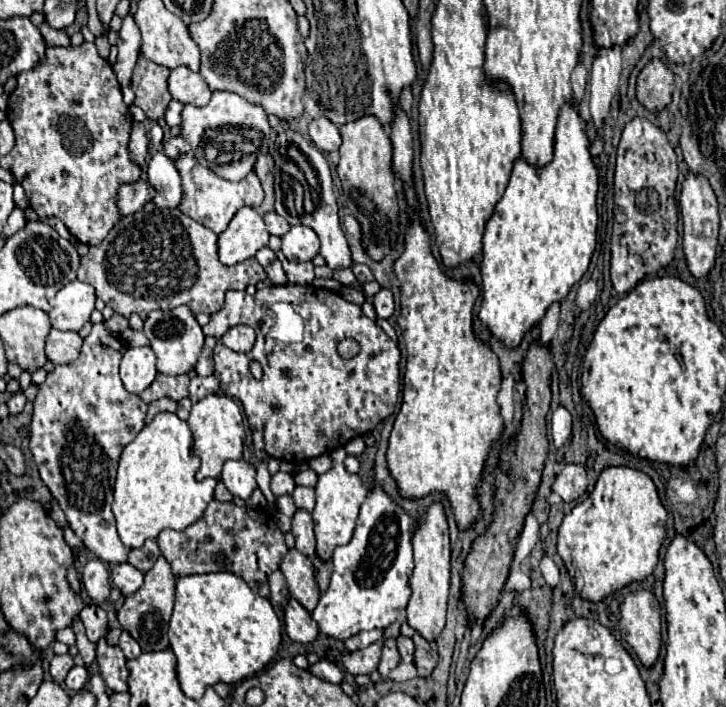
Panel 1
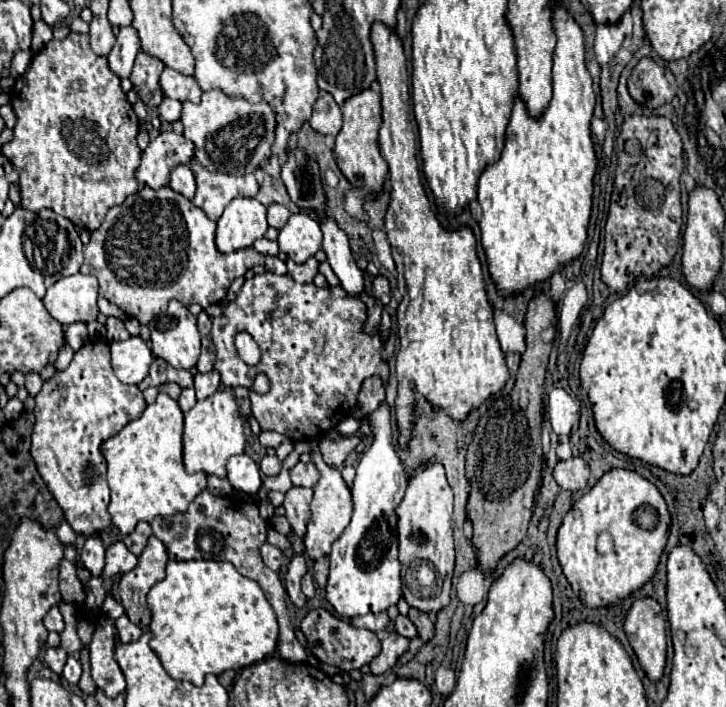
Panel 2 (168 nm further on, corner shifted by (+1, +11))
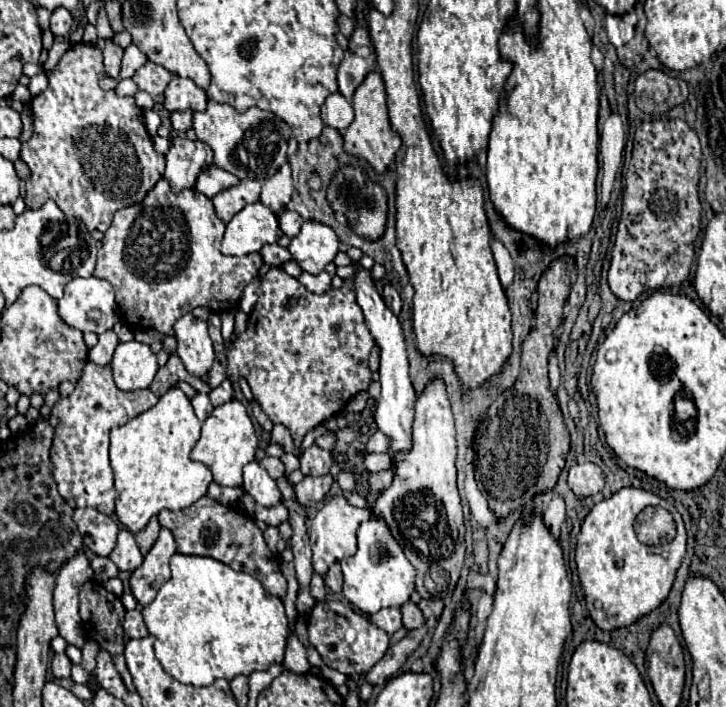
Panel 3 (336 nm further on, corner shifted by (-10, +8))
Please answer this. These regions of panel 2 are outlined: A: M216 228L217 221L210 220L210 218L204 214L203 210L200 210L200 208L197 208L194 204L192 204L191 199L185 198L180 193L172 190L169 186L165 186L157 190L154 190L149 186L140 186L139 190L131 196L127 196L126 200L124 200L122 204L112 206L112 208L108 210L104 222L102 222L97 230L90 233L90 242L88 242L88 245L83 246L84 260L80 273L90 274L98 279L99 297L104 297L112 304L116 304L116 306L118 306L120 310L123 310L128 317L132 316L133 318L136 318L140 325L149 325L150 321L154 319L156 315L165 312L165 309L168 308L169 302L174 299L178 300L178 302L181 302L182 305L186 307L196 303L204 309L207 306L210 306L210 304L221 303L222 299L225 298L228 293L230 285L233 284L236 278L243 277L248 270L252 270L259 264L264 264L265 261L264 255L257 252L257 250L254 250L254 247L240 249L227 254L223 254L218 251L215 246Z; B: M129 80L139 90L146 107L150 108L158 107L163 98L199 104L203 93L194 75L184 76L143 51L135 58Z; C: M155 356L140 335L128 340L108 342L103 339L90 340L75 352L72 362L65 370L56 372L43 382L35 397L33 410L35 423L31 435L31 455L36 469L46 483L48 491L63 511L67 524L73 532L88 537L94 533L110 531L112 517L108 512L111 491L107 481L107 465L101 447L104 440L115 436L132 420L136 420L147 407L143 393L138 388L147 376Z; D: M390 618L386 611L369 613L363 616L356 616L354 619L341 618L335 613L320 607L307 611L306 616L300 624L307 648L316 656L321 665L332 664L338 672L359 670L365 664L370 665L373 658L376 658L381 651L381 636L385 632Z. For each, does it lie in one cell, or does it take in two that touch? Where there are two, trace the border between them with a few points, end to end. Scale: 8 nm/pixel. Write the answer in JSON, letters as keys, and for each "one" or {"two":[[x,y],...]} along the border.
{"A":"one","B":{"two":[[165,67],[161,71],[158,81],[161,93],[165,97]]},"C":{"two":[[109,343],[110,364],[113,373],[124,383],[136,385]]},"D":{"two":[[350,621],[358,627],[370,629],[379,635]]}}

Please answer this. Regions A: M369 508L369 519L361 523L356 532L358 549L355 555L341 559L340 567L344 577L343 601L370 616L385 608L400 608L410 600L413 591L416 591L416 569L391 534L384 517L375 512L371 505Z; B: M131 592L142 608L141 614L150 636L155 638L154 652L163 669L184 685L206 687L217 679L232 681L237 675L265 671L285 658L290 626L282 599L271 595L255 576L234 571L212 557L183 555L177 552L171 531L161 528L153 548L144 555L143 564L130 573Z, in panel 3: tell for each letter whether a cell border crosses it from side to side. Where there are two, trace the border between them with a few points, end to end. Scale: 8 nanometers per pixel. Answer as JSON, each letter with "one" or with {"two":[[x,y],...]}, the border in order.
{"A":"one","B":{"two":[[176,551],[169,559],[170,577],[158,589],[154,599],[141,607]]}}

